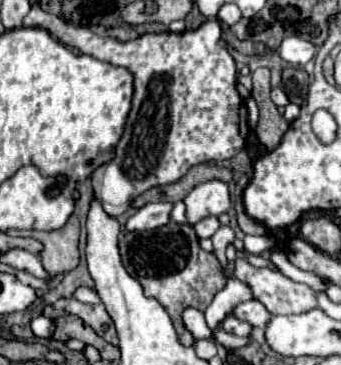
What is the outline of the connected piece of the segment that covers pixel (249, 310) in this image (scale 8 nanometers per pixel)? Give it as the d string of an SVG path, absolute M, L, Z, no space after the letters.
M247 300L241 302L233 308L233 316L241 318L243 322L249 322L251 326L265 326L269 322L269 312L265 310L265 306L257 300Z

